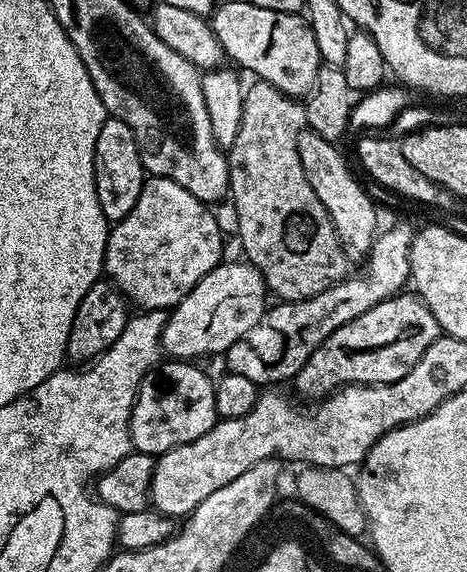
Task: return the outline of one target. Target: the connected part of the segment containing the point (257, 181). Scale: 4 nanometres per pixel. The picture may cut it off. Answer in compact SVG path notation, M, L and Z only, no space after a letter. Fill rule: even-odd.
M256 80L255 85L248 84L243 94L243 114L241 115L241 131L237 131L237 139L231 144L229 156L227 159L227 170L229 171L229 201L235 204L235 225L239 228L239 241L243 244L242 256L246 258L250 264L255 266L263 277L264 283L267 284L268 290L272 294L276 293L279 301L300 301L301 299L309 299L313 295L317 295L321 291L325 291L329 287L333 287L338 281L343 280L349 273L349 262L347 256L343 253L341 243L335 234L333 223L329 219L329 215L325 211L325 207L321 207L321 199L317 199L317 191L313 191L313 187L309 187L309 179L305 179L305 171L301 167L301 155L297 155L297 139L307 129L307 110L296 98L287 97L281 91L277 91L277 87L273 87L269 83Z

